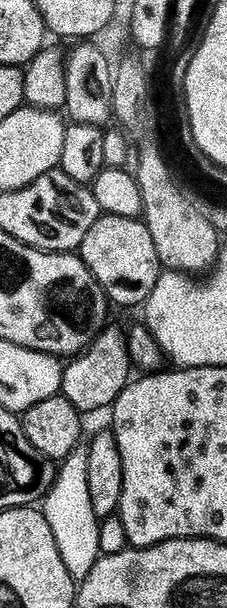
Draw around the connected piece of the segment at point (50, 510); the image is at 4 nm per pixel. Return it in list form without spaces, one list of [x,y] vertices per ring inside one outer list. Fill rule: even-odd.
[[[83,447],[73,449],[56,468],[56,479],[42,497],[42,511],[46,522],[50,522],[50,530],[54,530],[58,554],[62,554],[62,562],[66,562],[66,570],[70,570],[73,578],[90,574],[90,566],[94,566],[94,562],[102,554],[101,521],[94,514],[94,506],[90,506],[90,486],[86,486],[87,457],[88,453]]]

